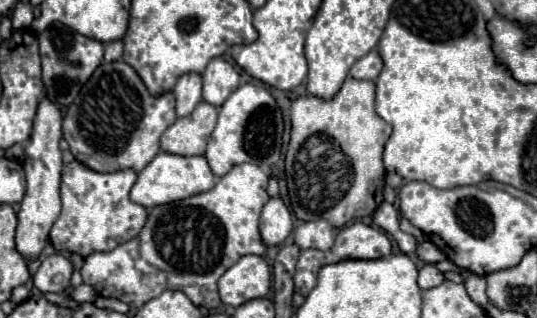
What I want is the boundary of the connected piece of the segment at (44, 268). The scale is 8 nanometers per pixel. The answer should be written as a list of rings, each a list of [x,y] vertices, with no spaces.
[[[53,254],[41,262],[33,276],[33,286],[41,292],[63,292],[71,282],[71,274],[71,262],[61,254]]]

